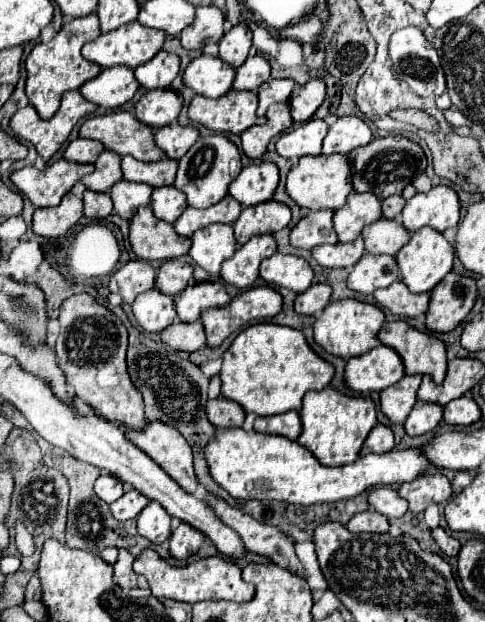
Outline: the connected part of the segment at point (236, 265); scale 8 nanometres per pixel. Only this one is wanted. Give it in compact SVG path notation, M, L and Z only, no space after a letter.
M257 234L247 244L223 262L221 278L237 288L249 288L259 278L259 264L277 252L277 242L271 234Z

